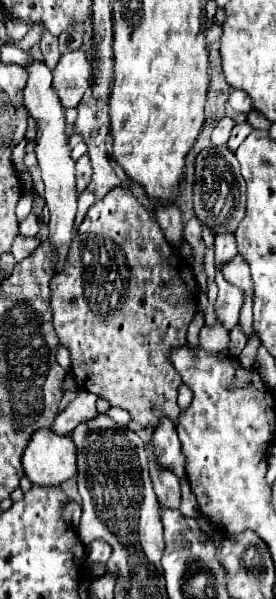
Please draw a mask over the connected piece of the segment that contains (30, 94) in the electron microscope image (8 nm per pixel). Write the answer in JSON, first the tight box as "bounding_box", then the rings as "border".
{"bounding_box":[23,59,77,275],"border":[[[31,59],[29,65],[25,65],[25,71],[29,75],[27,85],[23,89],[23,103],[29,109],[29,113],[37,121],[37,161],[43,171],[45,181],[45,203],[49,207],[49,245],[55,255],[53,275],[59,275],[63,271],[63,265],[67,261],[71,235],[75,229],[75,211],[77,211],[77,191],[75,191],[75,163],[71,159],[71,149],[67,145],[65,135],[65,111],[57,99],[57,93],[51,91],[51,71],[43,61]]]}

